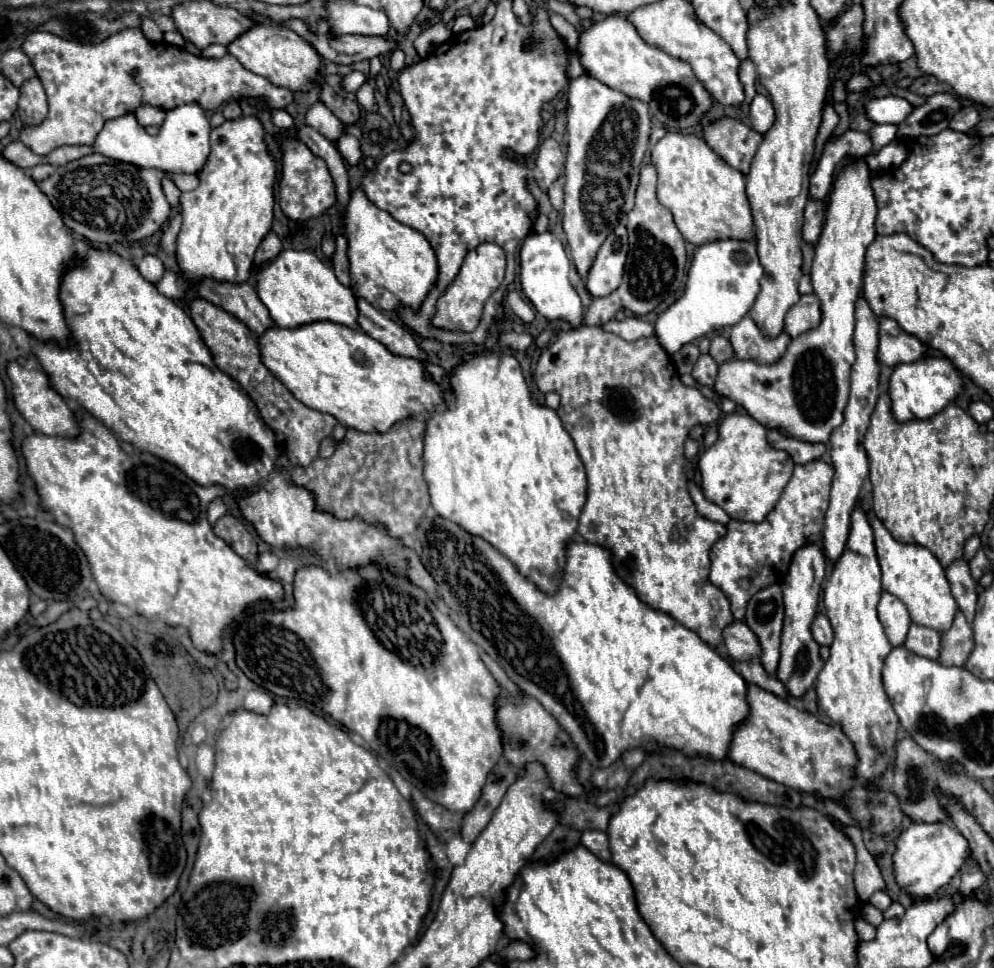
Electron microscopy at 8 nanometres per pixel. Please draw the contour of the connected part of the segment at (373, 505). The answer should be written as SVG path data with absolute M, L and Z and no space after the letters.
M408 419L394 425L388 433L362 433L348 429L328 459L314 459L308 467L292 467L290 477L296 485L316 495L320 509L350 519L360 515L370 523L384 523L392 537L416 533L420 519L430 507L428 485L422 477L422 443L424 423Z

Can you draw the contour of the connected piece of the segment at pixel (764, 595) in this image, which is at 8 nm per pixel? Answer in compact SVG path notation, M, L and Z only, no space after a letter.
M772 583L760 589L746 607L746 625L756 633L762 655L760 663L764 669L774 675L780 661L780 635L782 635L782 621L784 621L784 601L782 601L782 587Z

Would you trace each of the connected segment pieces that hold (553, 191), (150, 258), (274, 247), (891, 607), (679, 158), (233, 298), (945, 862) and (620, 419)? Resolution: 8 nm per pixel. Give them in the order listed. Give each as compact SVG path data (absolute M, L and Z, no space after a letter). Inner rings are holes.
M560 175L560 177L552 183L552 187L548 189L548 195L550 195L552 207L554 207L556 211L562 209L562 187L564 187L564 175Z
M146 255L142 259L142 263L138 265L138 271L142 273L144 279L148 279L150 283L156 285L162 279L162 275L164 275L164 265L162 265L162 261L156 255Z
M268 233L264 237L264 241L260 243L258 251L256 251L256 257L254 257L254 263L268 263L268 259L276 259L276 255L280 255L282 251L282 243L280 239L276 237L276 233Z
M882 593L882 599L878 603L878 617L880 617L880 623L884 625L890 645L902 647L908 635L908 627L912 623L904 603L890 593Z
M666 133L652 147L652 163L658 169L658 201L672 211L678 231L688 243L700 247L716 239L754 239L744 175L728 167L708 143L696 135Z
M202 279L198 287L202 299L238 317L244 325L248 325L248 329L254 335L260 337L264 331L274 327L268 309L264 307L264 303L260 303L260 299L256 299L256 289L250 283L232 285L232 283L214 283L210 279Z
M938 821L938 823L912 823L896 841L896 853L892 857L894 861L894 875L898 885L908 891L914 897L926 899L936 897L936 893L946 887L958 871L966 865L970 857L970 847L964 835L952 827L950 821Z
M580 327L558 333L542 351L534 379L540 391L558 391L560 407L556 413L586 467L588 501L580 515L578 535L586 543L610 551L616 575L632 587L646 605L670 615L708 645L724 645L724 627L736 619L730 611L728 597L708 579L708 553L712 543L726 535L726 527L698 515L686 489L686 479L692 477L694 471L684 457L684 441L690 429L698 423L714 423L720 417L718 405L706 399L696 387L686 387L680 381L670 355L660 347L656 337L624 341L600 327ZM672 529L680 531L678 541L670 541Z

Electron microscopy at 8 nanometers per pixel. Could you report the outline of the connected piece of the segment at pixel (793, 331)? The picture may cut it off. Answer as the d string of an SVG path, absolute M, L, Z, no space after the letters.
M802 295L800 301L788 311L784 321L784 331L790 337L802 335L804 331L812 331L820 325L820 299L816 295Z

